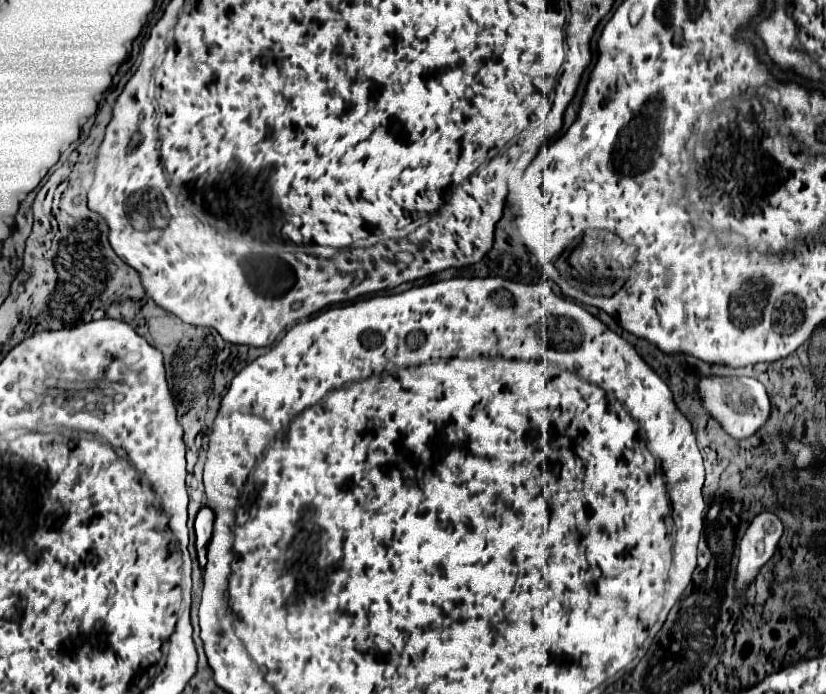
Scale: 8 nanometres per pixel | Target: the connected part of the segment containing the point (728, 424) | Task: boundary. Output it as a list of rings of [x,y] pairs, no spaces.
[[[700,376],[696,392],[702,400],[702,408],[714,418],[726,434],[732,438],[748,438],[762,428],[770,416],[770,400],[764,386],[756,378],[732,378],[732,376]]]

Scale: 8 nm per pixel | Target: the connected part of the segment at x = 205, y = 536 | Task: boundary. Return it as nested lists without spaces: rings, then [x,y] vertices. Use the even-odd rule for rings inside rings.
[[[202,506],[196,516],[196,550],[200,562],[206,562],[206,548],[212,536],[212,522],[214,522],[214,512],[208,506]]]

